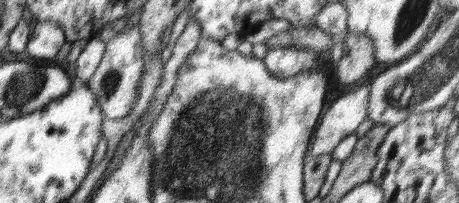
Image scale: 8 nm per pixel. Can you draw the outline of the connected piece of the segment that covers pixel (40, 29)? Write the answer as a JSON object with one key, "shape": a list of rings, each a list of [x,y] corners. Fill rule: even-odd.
{"shape":[[[50,21],[37,22],[25,50],[36,58],[55,57],[64,43],[65,33],[59,25]]]}

